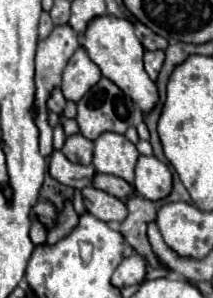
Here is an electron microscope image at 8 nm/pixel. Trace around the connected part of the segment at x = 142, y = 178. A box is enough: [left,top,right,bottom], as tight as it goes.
[136,155,172,201]

